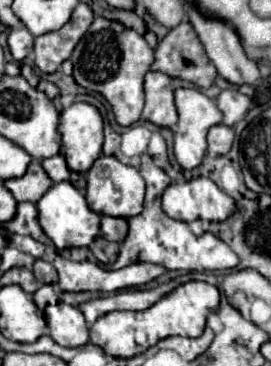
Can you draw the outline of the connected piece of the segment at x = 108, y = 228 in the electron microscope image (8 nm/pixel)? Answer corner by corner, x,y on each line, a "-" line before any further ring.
102,216
102,236
110,242
122,242
128,234
128,222
124,218

